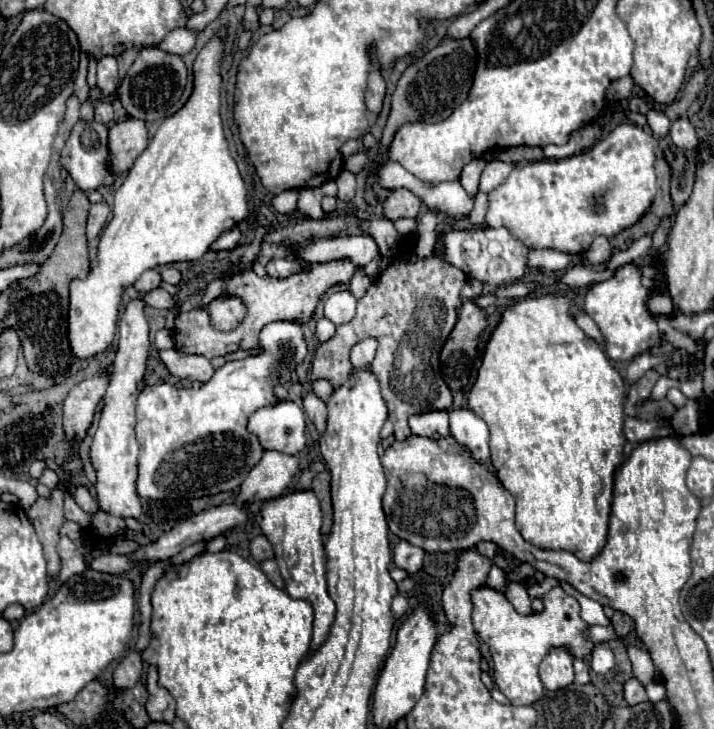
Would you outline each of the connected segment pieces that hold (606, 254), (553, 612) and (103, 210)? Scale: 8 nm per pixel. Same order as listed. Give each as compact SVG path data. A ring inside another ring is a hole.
M597 236L597 238L593 240L593 244L591 244L591 248L589 248L585 254L587 254L589 264L593 264L593 266L597 266L597 264L607 264L609 258L611 258L611 254L613 254L613 246L611 246L609 238Z
M489 586L475 588L471 602L473 626L493 656L495 684L515 706L535 704L543 696L539 664L551 652L551 648L565 648L573 658L585 660L595 646L587 636L589 624L583 622L579 614L579 602L569 594L559 594L559 590L551 590L545 598L543 612L533 614L519 614L503 592Z
M99 202L99 204L91 204L89 208L89 220L87 220L87 238L93 240L97 238L105 224L107 224L107 218L109 218L109 212L111 208L107 206L107 202Z

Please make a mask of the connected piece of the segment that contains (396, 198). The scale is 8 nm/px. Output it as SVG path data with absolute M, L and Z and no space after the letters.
M393 190L387 200L383 202L383 216L391 222L399 218L417 218L421 212L419 198L409 190Z

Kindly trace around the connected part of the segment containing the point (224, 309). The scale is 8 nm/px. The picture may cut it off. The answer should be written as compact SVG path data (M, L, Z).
M217 298L207 310L211 314L213 328L223 332L233 330L245 316L245 306L239 298Z

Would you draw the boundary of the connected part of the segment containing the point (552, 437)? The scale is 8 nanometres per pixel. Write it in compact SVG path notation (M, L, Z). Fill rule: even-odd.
M543 294L535 298L523 298L523 300L517 300L513 306L507 306L501 312L499 324L495 326L495 330L491 332L485 344L481 368L469 392L469 408L477 412L477 416L481 416L491 430L491 462L495 466L497 478L513 494L517 502L515 520L517 520L517 528L521 536L537 548L571 550L581 560L591 560L593 556L601 552L607 540L607 526L609 526L609 514L611 514L611 502L613 502L613 476L617 472L617 466L623 460L623 444L625 444L625 438L623 438L625 386L623 384L625 382L621 374L611 366L601 346L577 326L573 306L575 302L565 294Z

